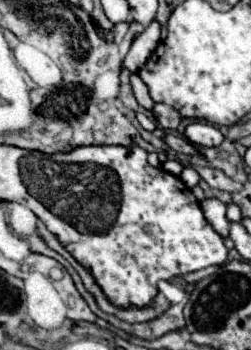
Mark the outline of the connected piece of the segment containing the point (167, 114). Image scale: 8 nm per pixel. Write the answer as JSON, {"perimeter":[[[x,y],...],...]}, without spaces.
{"perimeter":[[[156,103],[152,113],[154,113],[158,127],[162,127],[166,131],[176,131],[176,127],[180,123],[180,113],[174,107],[170,107],[166,103]]]}

